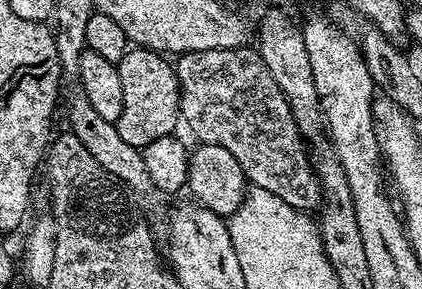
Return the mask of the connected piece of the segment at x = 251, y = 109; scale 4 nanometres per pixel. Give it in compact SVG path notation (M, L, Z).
M256 49L204 50L182 54L176 59L177 83L181 86L181 118L201 142L219 144L239 160L246 179L275 196L293 200L296 194L314 193L315 174L307 162L307 146L293 119L291 108L267 64Z

